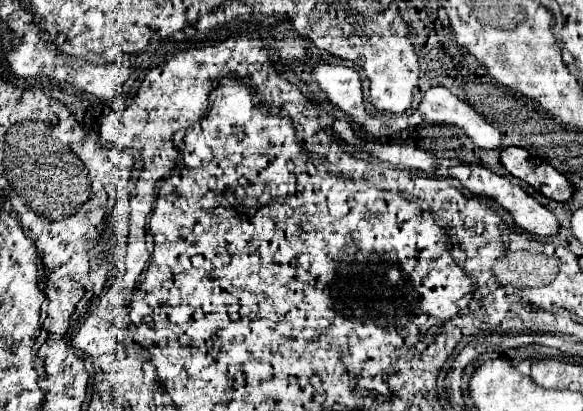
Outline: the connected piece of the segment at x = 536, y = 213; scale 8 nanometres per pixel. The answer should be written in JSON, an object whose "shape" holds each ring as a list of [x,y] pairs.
{"shape":[[[473,167],[471,177],[469,177],[463,185],[465,185],[471,193],[475,193],[475,195],[485,195],[485,197],[489,197],[489,199],[495,199],[503,209],[507,209],[507,211],[513,215],[515,223],[517,223],[521,229],[525,229],[525,231],[529,231],[529,233],[533,233],[533,235],[541,235],[541,237],[557,235],[557,233],[559,233],[559,223],[557,223],[555,215],[553,215],[549,209],[545,209],[537,199],[533,199],[529,193],[525,193],[519,185],[513,185],[509,179],[505,179],[505,177],[501,177],[501,175],[493,173],[493,171],[489,171],[489,169],[485,169],[485,167]]]}

